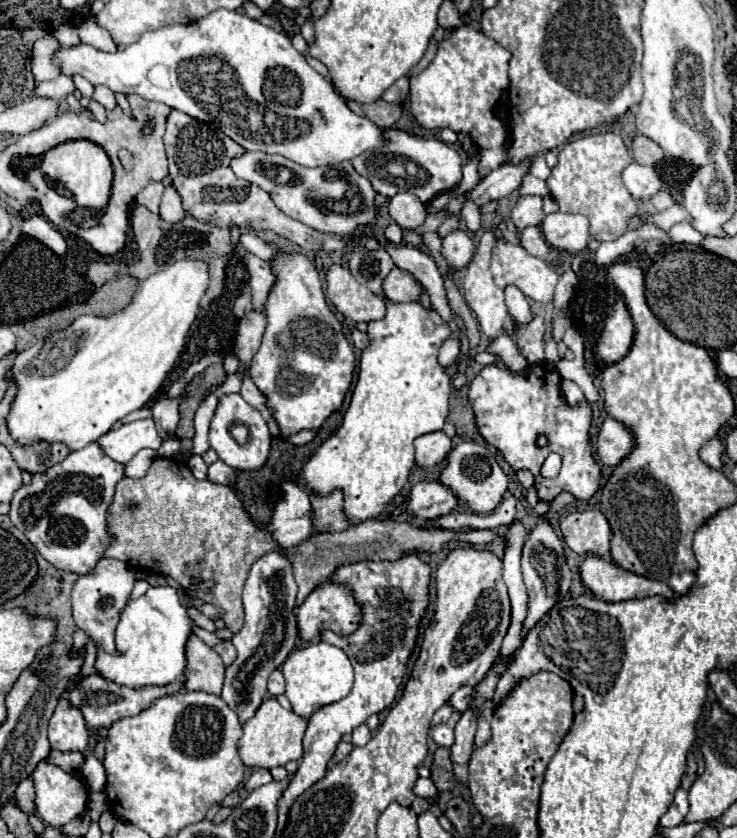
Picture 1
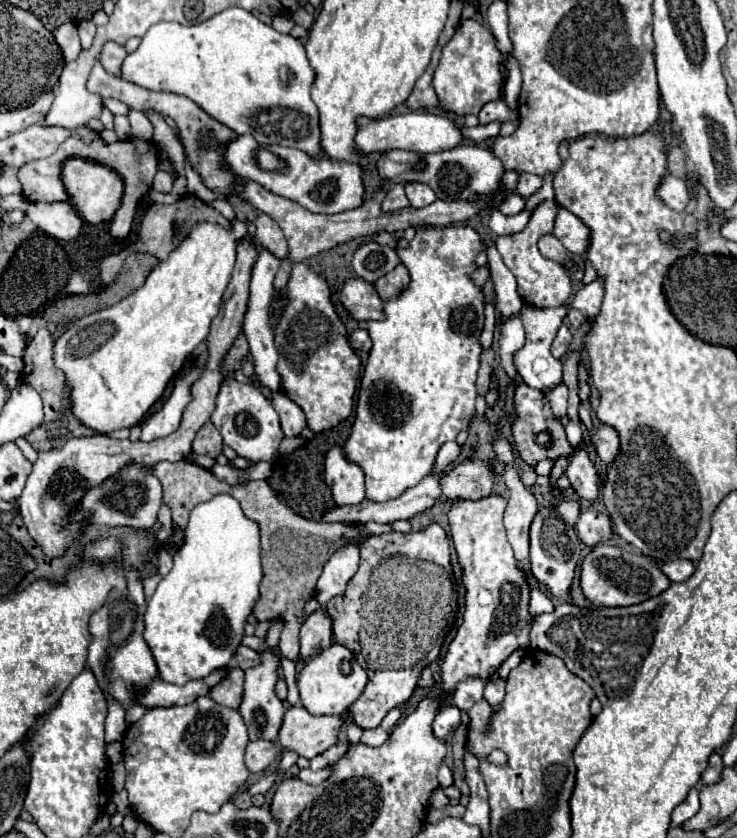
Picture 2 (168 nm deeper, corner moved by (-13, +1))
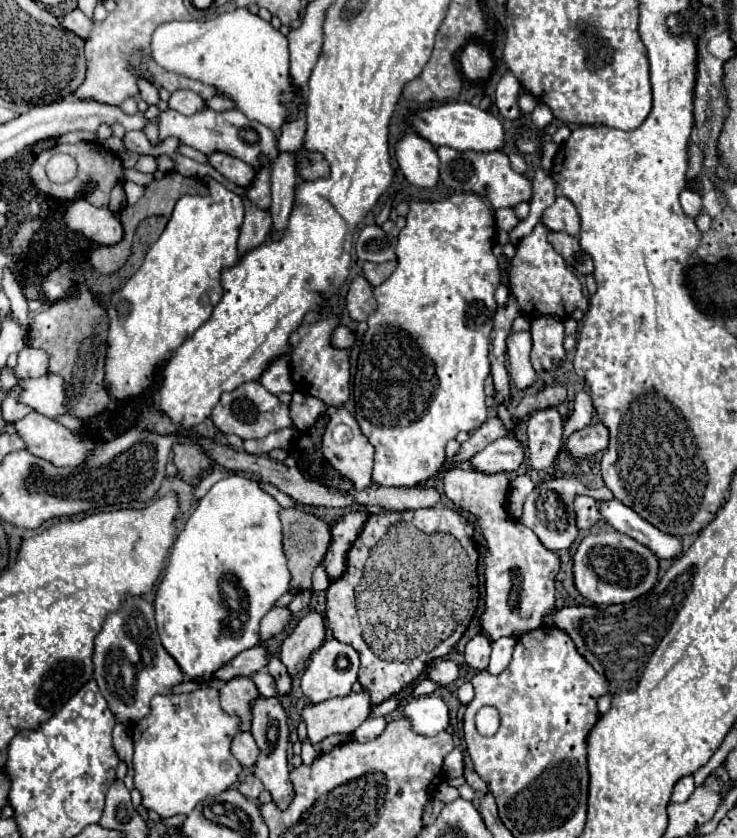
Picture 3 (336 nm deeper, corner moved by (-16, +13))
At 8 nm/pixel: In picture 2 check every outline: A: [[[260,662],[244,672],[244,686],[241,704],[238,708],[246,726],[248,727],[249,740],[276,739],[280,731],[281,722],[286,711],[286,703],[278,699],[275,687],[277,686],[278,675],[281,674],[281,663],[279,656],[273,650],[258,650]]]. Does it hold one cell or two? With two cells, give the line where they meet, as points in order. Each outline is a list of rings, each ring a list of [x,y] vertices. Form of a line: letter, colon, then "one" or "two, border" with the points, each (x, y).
A: one

